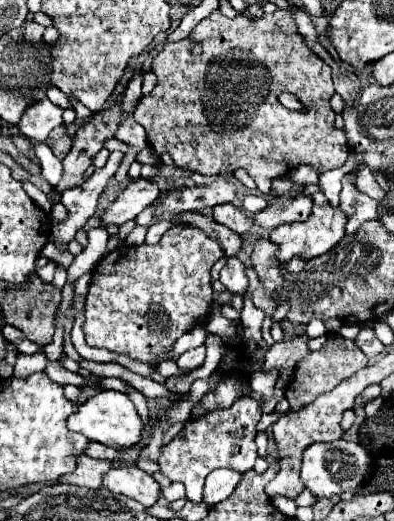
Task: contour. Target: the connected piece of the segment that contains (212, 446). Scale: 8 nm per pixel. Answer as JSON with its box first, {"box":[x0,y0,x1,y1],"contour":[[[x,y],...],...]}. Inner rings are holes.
{"box":[159,396,263,504],"contour":[[[243,396],[227,410],[209,412],[197,420],[185,422],[181,430],[185,438],[179,440],[175,436],[175,440],[169,446],[161,448],[159,456],[161,472],[173,482],[183,482],[187,488],[187,500],[199,504],[203,500],[203,482],[207,474],[211,474],[217,468],[235,468],[237,472],[247,472],[255,466],[257,460],[255,424],[259,422],[261,416],[263,412],[259,404],[249,396]]]}

